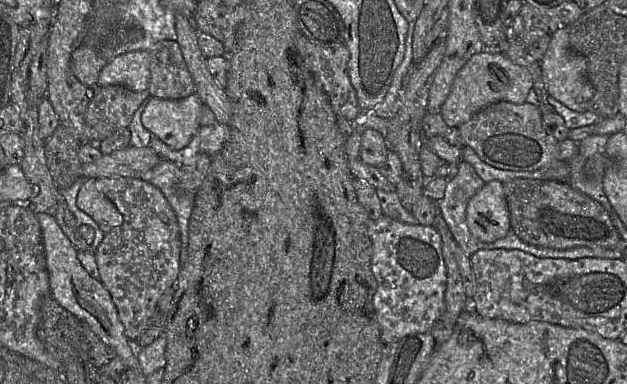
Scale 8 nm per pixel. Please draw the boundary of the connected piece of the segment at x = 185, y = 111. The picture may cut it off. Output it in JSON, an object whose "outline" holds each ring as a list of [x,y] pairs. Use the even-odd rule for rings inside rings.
{"outline":[[[193,93],[182,99],[151,97],[142,123],[149,132],[174,149],[187,146],[200,127],[203,102]]]}

